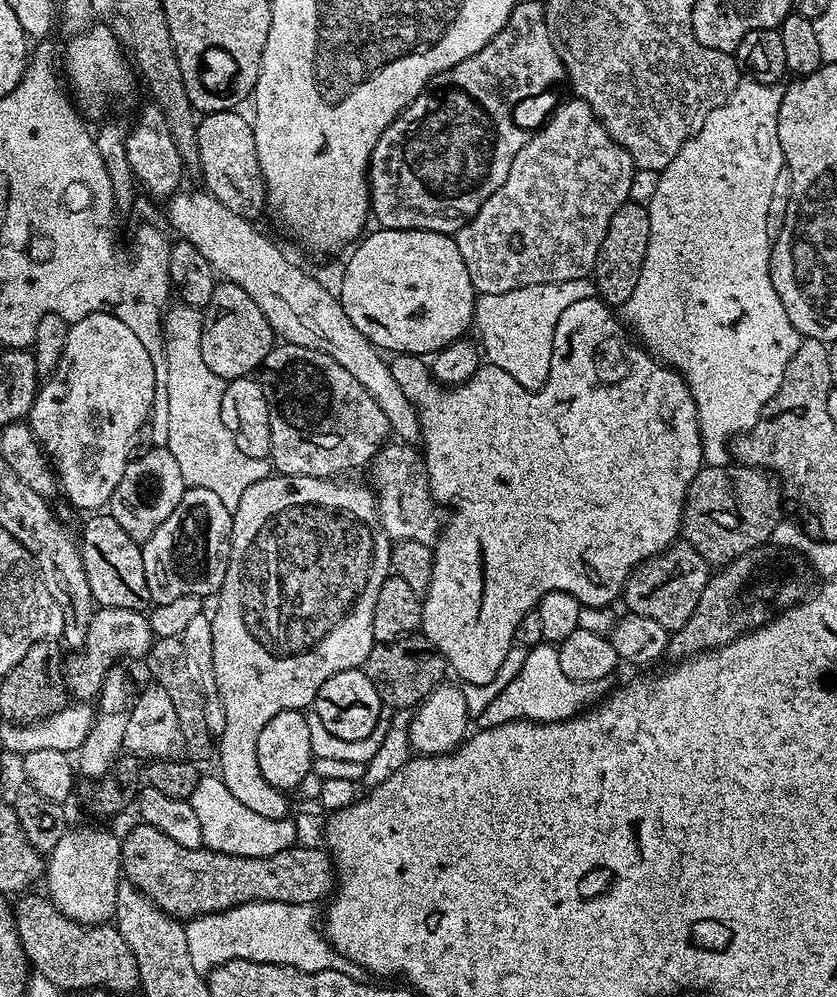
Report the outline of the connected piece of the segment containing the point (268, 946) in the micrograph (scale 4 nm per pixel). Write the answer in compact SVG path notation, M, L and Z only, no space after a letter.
M255 900L252 904L243 904L225 912L196 916L184 924L190 962L194 962L194 970L201 974L207 974L231 960L249 960L263 964L281 964L303 972L333 968L355 980L361 979L361 968L332 949L331 942L318 927L316 910L311 904Z

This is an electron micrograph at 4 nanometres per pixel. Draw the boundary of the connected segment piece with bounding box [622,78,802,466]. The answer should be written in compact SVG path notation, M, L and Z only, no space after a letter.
M751 78L741 79L734 90L731 100L722 106L710 110L706 114L706 122L702 122L702 130L688 140L678 150L674 162L659 173L657 190L651 201L646 205L650 218L650 242L646 242L646 258L642 262L642 274L638 274L638 283L634 285L634 294L622 305L622 316L627 327L634 333L635 339L643 344L657 360L680 373L688 383L690 394L698 410L700 437L704 451L704 464L707 466L726 466L730 462L730 438L742 432L749 432L758 422L762 410L778 394L778 386L782 386L782 374L786 374L786 366L790 358L798 350L801 335L786 318L786 306L782 306L782 298L778 298L778 290L774 290L774 282L770 280L770 258L772 257L772 241L766 232L766 212L770 209L770 198L773 197L774 182L785 165L782 146L776 137L778 126L778 106L784 97L779 87L759 84Z

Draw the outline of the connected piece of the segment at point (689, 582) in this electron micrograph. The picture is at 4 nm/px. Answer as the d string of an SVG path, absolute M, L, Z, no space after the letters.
M682 538L677 539L664 551L639 564L628 576L622 593L622 604L633 616L654 618L658 626L667 628L669 633L676 632L694 614L694 606L698 606L698 598L702 598L702 590L706 590L706 582L710 575L710 566Z

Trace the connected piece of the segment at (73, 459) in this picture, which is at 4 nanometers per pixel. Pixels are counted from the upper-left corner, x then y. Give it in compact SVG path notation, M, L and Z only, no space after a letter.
M95 312L86 318L75 321L68 329L68 337L66 338L66 346L64 352L60 355L60 365L56 368L51 376L47 377L39 385L36 397L34 398L34 406L30 410L27 423L30 425L32 432L36 436L36 441L40 447L44 449L47 459L52 459L52 464L56 467L56 472L60 475L60 484L64 487L64 492L68 495L69 500L78 508L92 508L88 510L100 510L100 508L111 501L114 490L118 486L118 482L122 482L122 474L126 470L130 459L128 451L130 450L130 442L134 438L134 434L149 419L148 415L152 412L152 403L158 400L158 364L157 361L148 353L146 346L142 346L142 342L138 342L138 334L134 334L134 330L130 330L130 326L126 326L126 322L118 322L118 318L114 318L112 312Z

